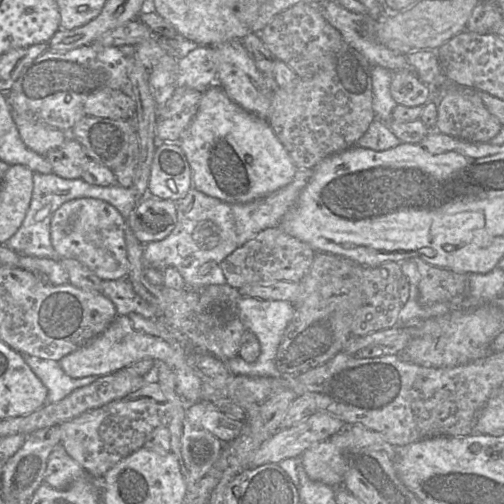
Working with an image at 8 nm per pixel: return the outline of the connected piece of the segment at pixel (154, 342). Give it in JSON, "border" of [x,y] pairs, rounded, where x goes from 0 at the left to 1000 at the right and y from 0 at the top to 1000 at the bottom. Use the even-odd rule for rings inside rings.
{"border":[[[234,625],[216,649],[187,671],[183,677],[127,706],[115,716],[127,738],[143,750],[165,750],[173,746],[204,746],[234,734],[240,734],[268,718],[288,714],[292,710],[306,716],[325,716],[339,726],[339,710],[347,704],[347,692],[327,675],[306,669],[266,653],[256,627]]]}

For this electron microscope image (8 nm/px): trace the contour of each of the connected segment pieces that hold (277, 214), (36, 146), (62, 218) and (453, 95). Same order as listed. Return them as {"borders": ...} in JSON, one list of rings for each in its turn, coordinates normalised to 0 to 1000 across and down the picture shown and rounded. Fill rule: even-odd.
{"borders":[[[[591,333],[575,363],[530,389],[484,405],[448,403],[413,389],[381,369],[367,391],[347,399],[351,440],[343,458],[317,478],[286,484],[288,530],[292,526],[292,530],[304,530],[323,540],[327,532],[341,528],[353,536],[371,571],[383,575],[401,575],[415,565],[448,563],[437,530],[438,520],[520,456],[552,448],[587,403],[621,341],[621,333]],[[401,437],[419,437],[427,442],[431,460],[425,460],[421,470],[405,468],[395,446]],[[405,522],[417,522],[419,536],[413,544],[397,546],[395,532]]],[[[28,222],[24,234],[46,284],[77,308],[93,310],[133,278],[127,262],[117,256],[58,240]]],[[[157,393],[121,407],[105,425],[99,468],[117,512],[155,516],[200,556],[248,552],[256,536],[248,478],[250,437],[220,405],[185,393]]],[[[879,181],[867,222],[859,258],[925,280],[970,284],[996,254],[946,187]]]]}

